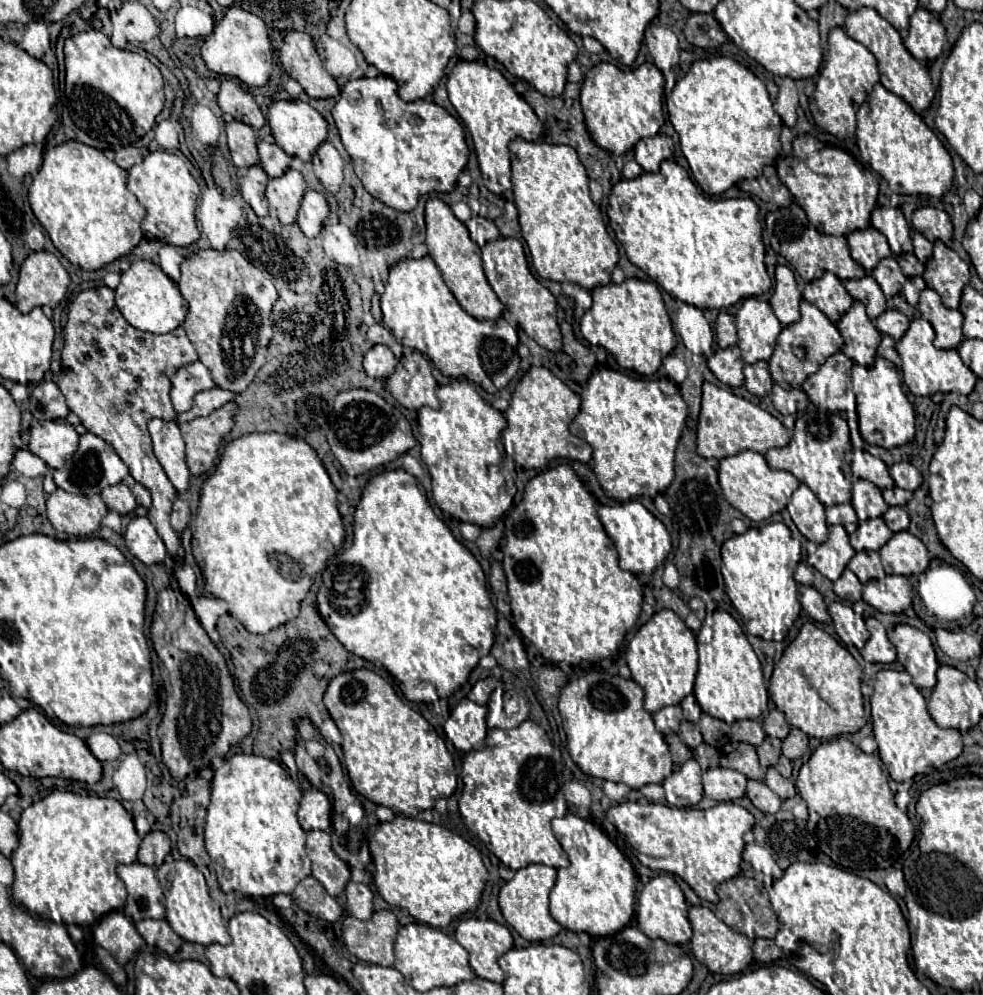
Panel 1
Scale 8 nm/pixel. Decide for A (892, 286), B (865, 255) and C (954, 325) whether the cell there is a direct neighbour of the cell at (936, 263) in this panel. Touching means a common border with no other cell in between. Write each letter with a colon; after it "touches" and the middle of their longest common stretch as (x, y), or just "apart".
A: apart
B: apart
C: touches (940, 298)

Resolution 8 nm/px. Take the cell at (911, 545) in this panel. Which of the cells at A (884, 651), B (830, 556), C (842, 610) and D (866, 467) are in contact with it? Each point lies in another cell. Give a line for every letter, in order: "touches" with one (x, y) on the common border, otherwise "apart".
A: apart
B: apart
C: apart
D: apart

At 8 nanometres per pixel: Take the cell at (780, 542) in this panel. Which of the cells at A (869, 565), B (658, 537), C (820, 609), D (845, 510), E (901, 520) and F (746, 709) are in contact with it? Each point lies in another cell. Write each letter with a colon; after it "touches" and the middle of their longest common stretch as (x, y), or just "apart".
A: apart
B: apart
C: touches (798, 599)
D: apart
E: apart
F: touches (743, 628)

